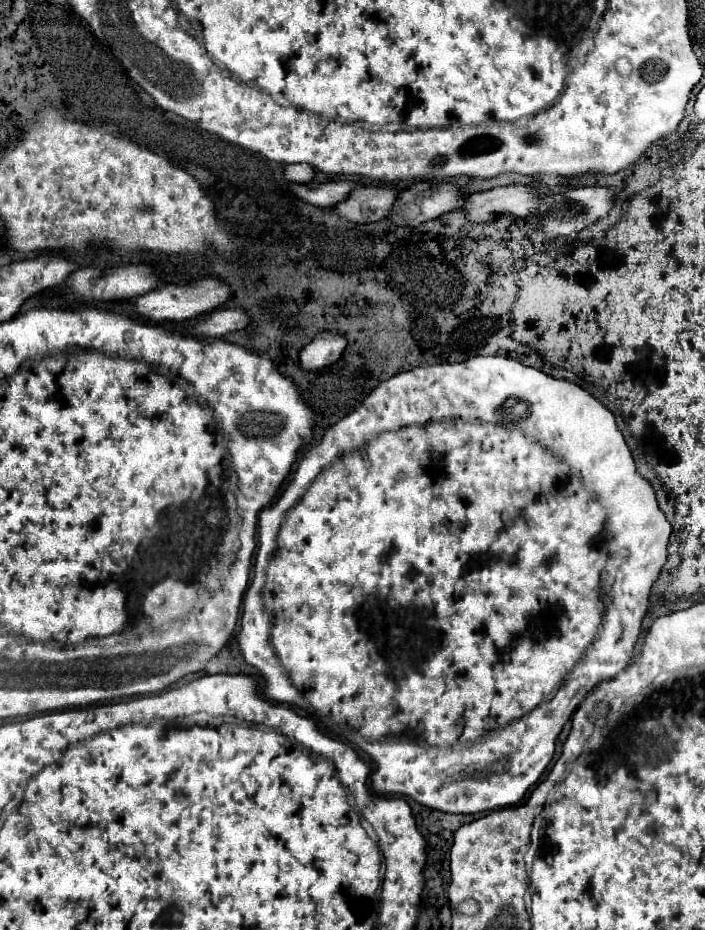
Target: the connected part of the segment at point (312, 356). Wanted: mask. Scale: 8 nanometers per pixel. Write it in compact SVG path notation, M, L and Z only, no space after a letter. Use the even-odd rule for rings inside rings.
M317 333L301 351L299 361L303 369L323 369L333 365L343 349L347 347L347 339L339 333Z

